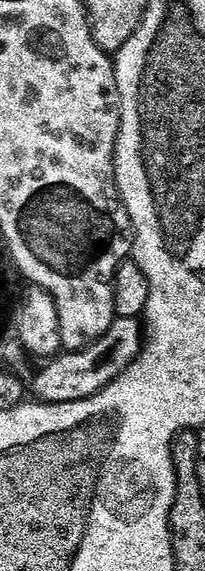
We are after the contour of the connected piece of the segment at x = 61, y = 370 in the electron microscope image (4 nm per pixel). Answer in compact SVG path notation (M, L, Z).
M117 318L110 330L95 340L89 348L77 352L61 351L51 357L48 364L36 376L30 388L36 391L35 399L42 404L65 404L78 402L98 394L110 382L114 382L139 358L146 343L146 332L137 318Z

